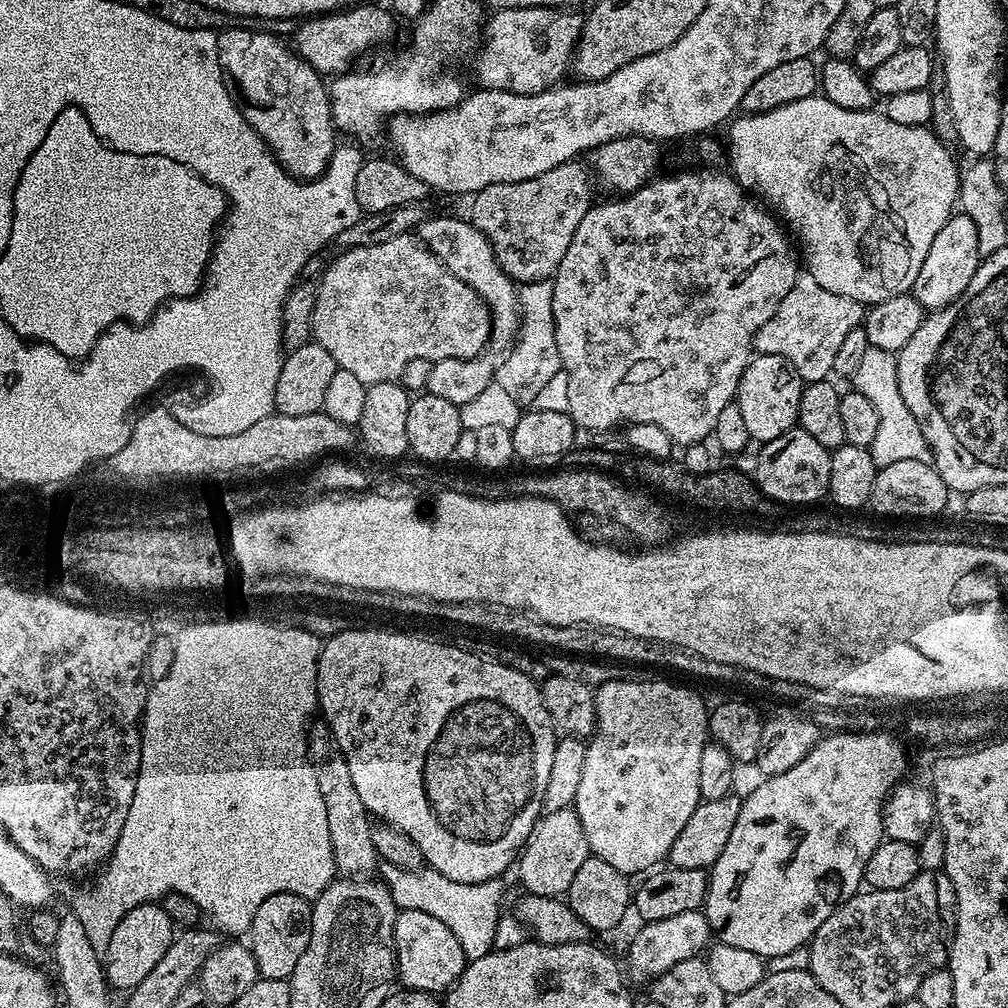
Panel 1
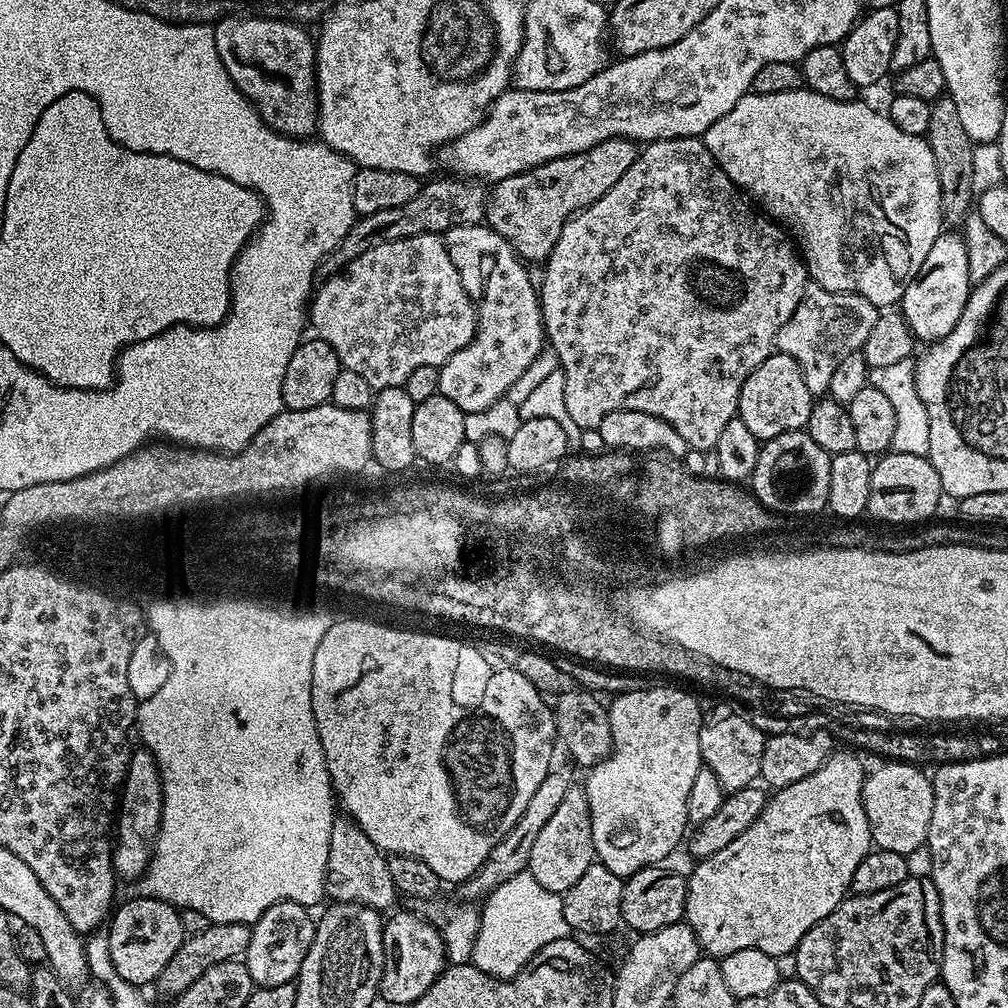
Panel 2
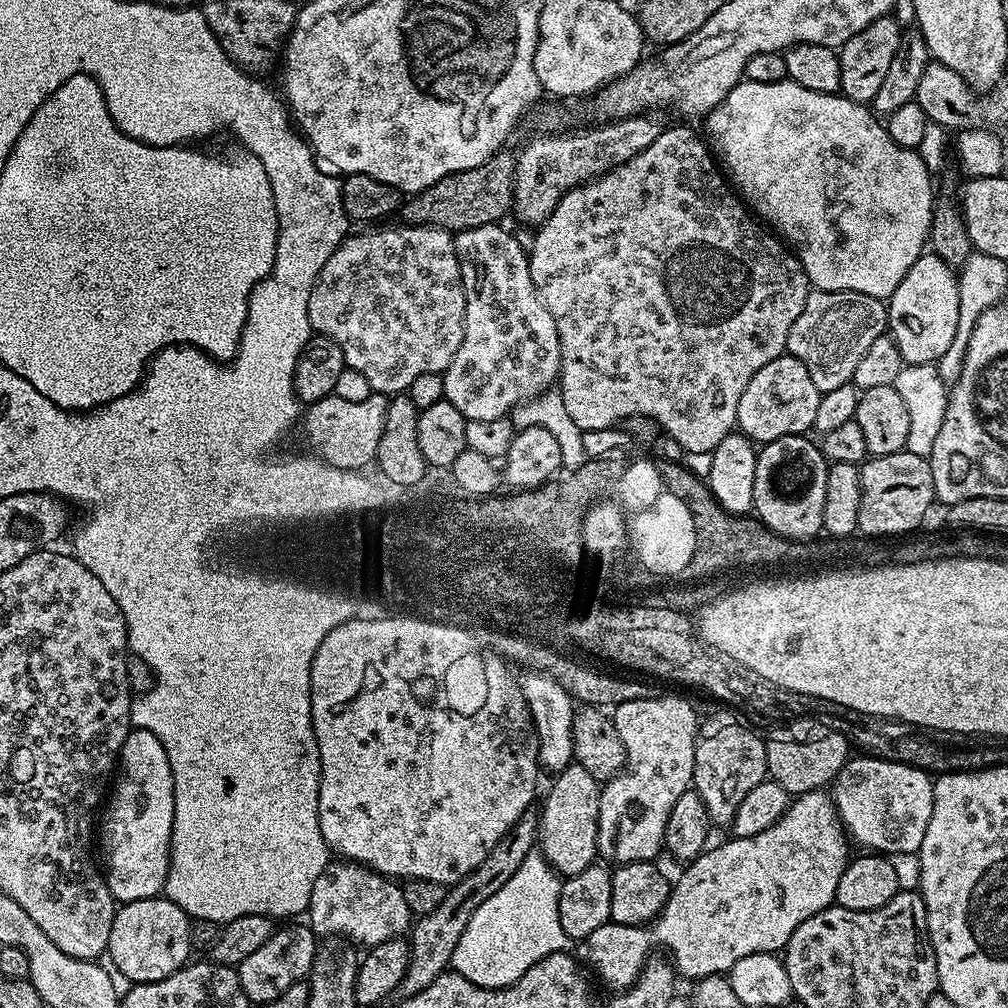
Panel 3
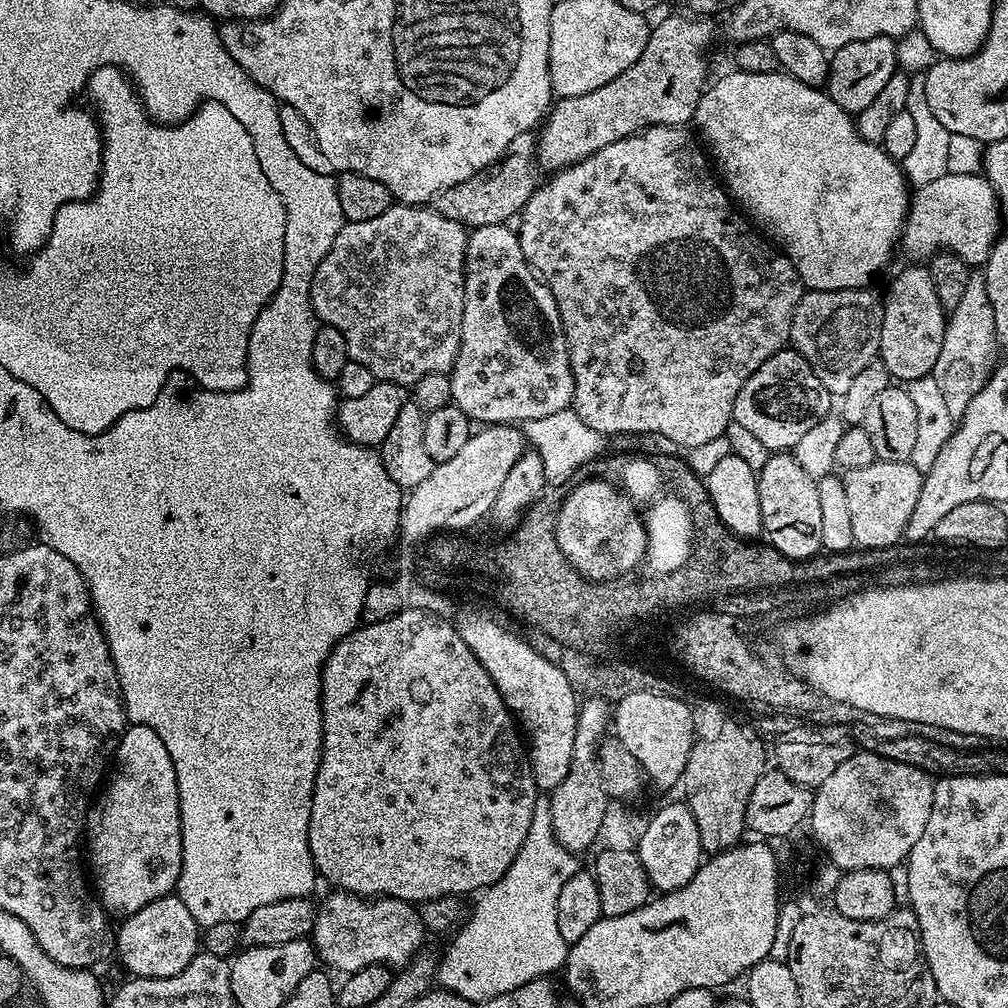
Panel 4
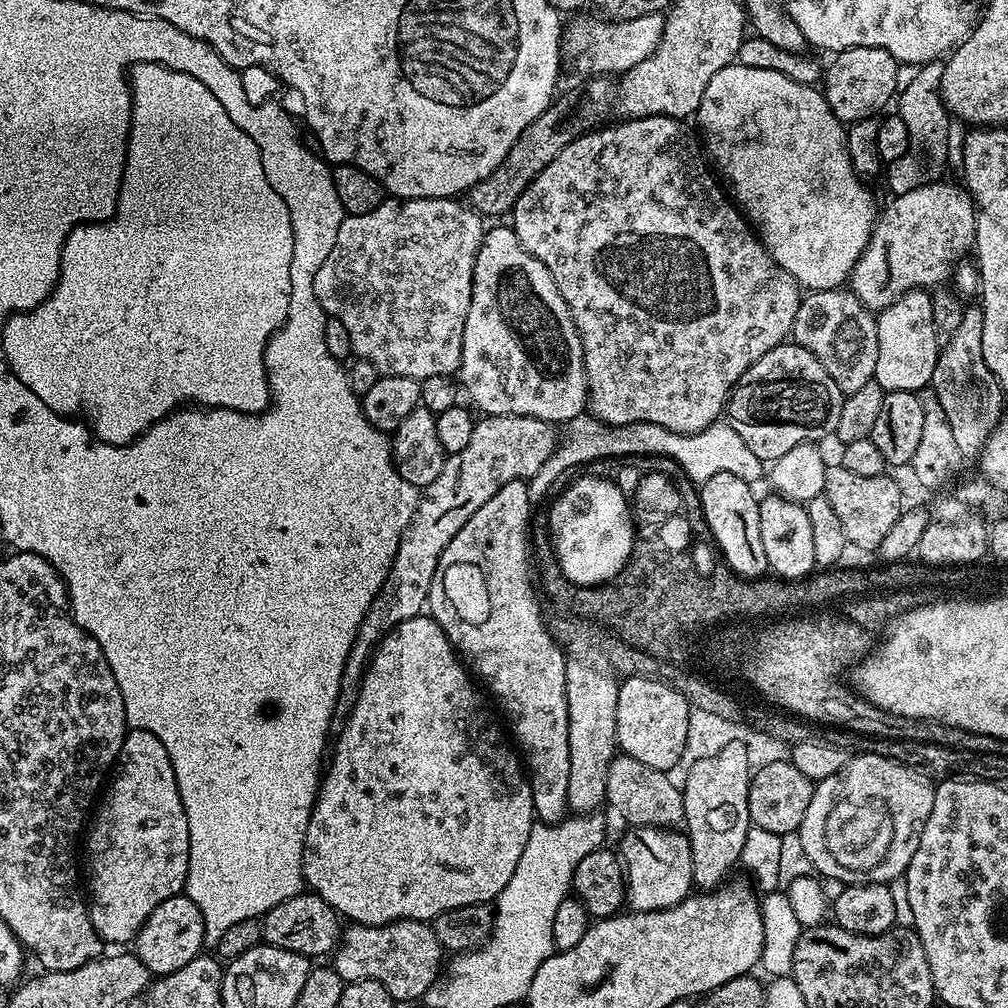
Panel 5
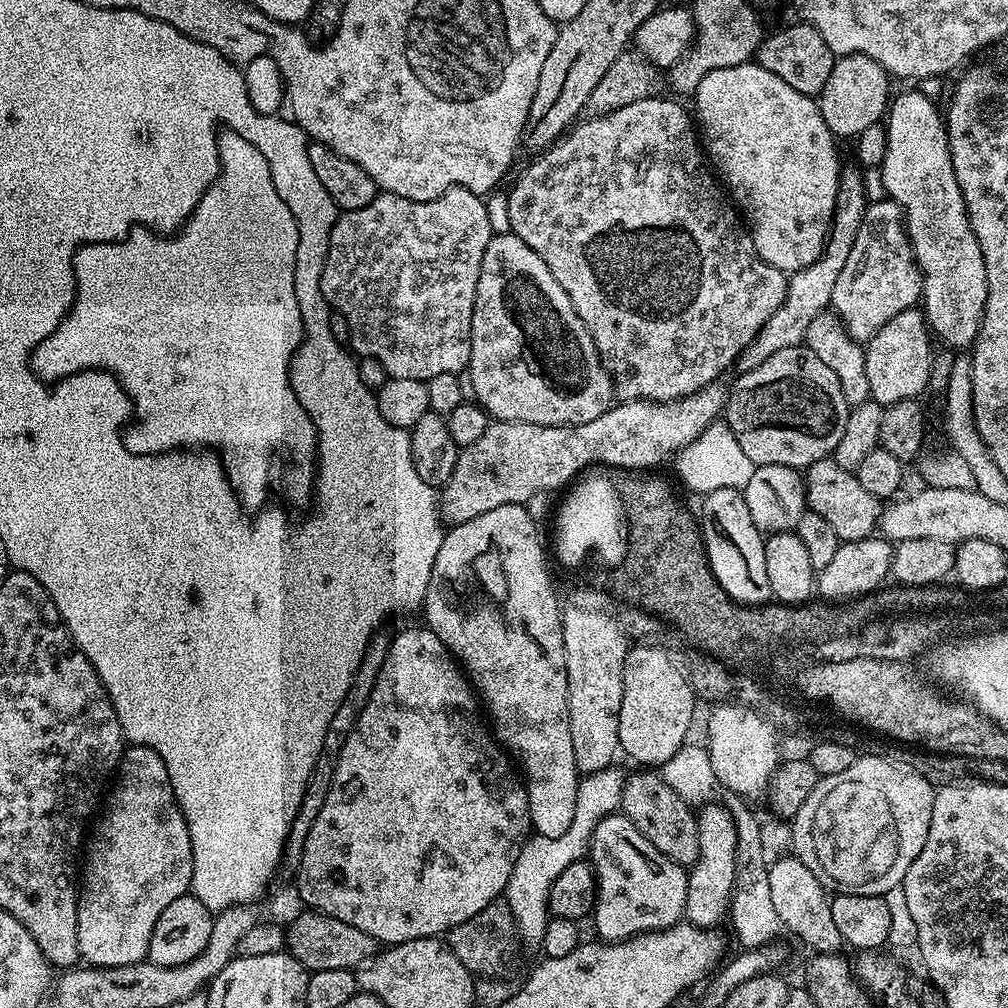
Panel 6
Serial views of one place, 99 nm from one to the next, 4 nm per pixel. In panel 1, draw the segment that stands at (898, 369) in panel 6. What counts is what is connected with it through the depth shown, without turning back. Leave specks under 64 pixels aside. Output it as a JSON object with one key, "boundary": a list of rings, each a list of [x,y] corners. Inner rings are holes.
{"boundary":[[[954,214],[934,237],[934,242],[926,253],[926,262],[922,262],[918,278],[914,278],[911,296],[926,310],[946,307],[962,294],[962,290],[966,290],[966,286],[970,286],[970,278],[974,278],[981,259],[978,250],[978,226],[974,226],[968,216]]]}

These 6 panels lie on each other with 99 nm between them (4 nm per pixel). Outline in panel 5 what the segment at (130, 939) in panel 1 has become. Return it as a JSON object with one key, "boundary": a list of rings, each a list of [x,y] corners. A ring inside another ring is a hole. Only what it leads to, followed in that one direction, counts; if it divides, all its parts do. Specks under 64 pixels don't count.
{"boundary":[[[186,894],[166,898],[150,918],[142,926],[134,941],[134,954],[148,967],[149,973],[157,977],[170,974],[174,970],[182,970],[186,962],[201,955],[204,943],[204,923],[198,906]]]}

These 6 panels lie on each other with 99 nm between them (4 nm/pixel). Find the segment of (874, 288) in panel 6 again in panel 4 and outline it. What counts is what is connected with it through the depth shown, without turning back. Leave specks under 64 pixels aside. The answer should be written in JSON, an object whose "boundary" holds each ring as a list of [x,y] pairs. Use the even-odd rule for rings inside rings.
{"boundary":[[[948,172],[911,193],[899,247],[916,262],[927,261],[937,252],[947,250],[970,266],[983,266],[1001,234],[1000,218],[1000,199],[987,176]]]}

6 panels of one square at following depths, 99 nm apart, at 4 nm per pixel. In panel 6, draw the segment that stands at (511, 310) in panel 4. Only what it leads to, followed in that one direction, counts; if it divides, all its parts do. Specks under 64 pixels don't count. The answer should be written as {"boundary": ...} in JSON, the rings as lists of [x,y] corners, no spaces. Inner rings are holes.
{"boundary":[[[507,234],[493,235],[492,240],[486,246],[486,254],[482,254],[482,270],[478,274],[478,290],[474,298],[474,314],[472,315],[472,341],[470,342],[470,362],[467,370],[471,381],[474,382],[474,393],[477,398],[475,403],[479,404],[493,421],[513,420],[514,422],[530,422],[538,426],[562,426],[563,424],[581,424],[582,422],[594,422],[598,414],[602,414],[614,403],[614,393],[612,391],[612,379],[610,374],[602,366],[598,350],[574,306],[564,308],[564,300],[556,304],[556,296],[552,292],[544,292],[528,272],[524,272],[524,245],[522,238]]]}

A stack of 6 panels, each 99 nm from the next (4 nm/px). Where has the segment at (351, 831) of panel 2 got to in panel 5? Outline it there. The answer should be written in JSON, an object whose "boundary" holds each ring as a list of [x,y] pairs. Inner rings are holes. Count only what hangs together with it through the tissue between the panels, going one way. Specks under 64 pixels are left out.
{"boundary":[[[396,920],[393,924],[352,924],[345,927],[330,964],[346,982],[382,982],[393,1001],[419,1001],[430,990],[430,986],[440,979],[445,956],[446,952],[435,937],[431,923],[422,920]]]}

